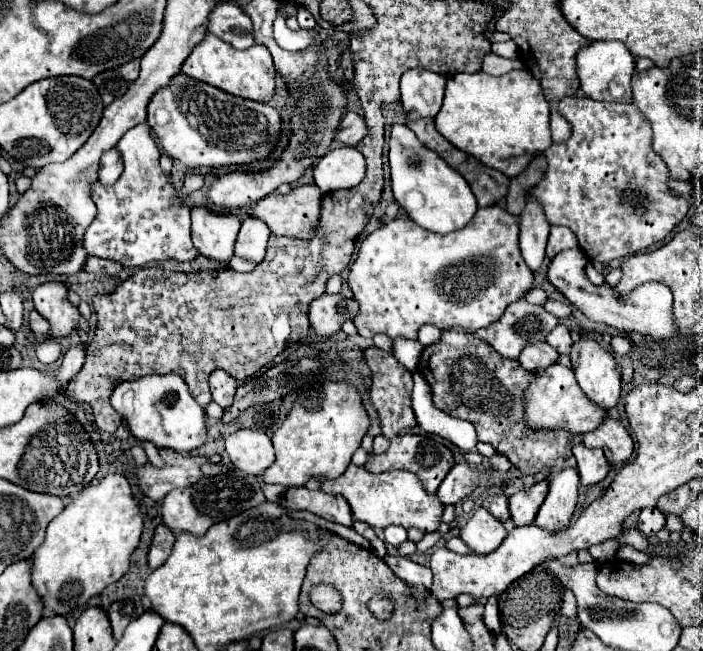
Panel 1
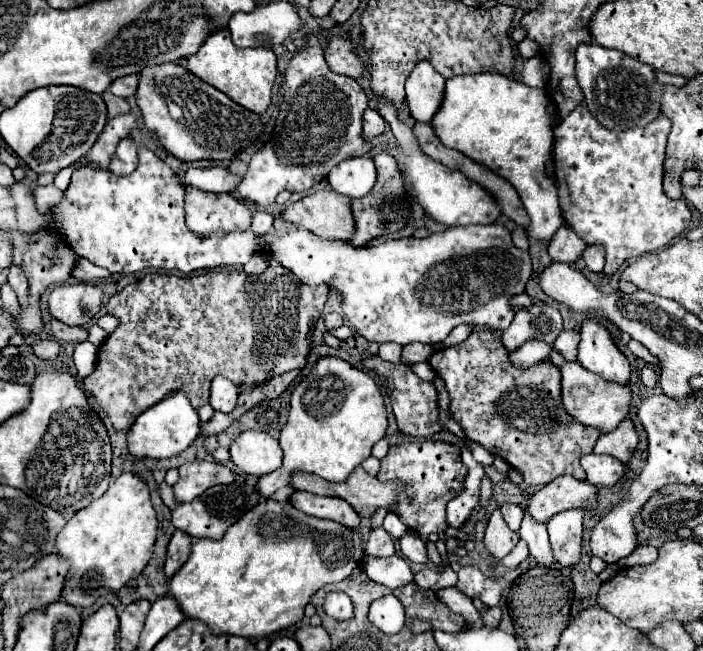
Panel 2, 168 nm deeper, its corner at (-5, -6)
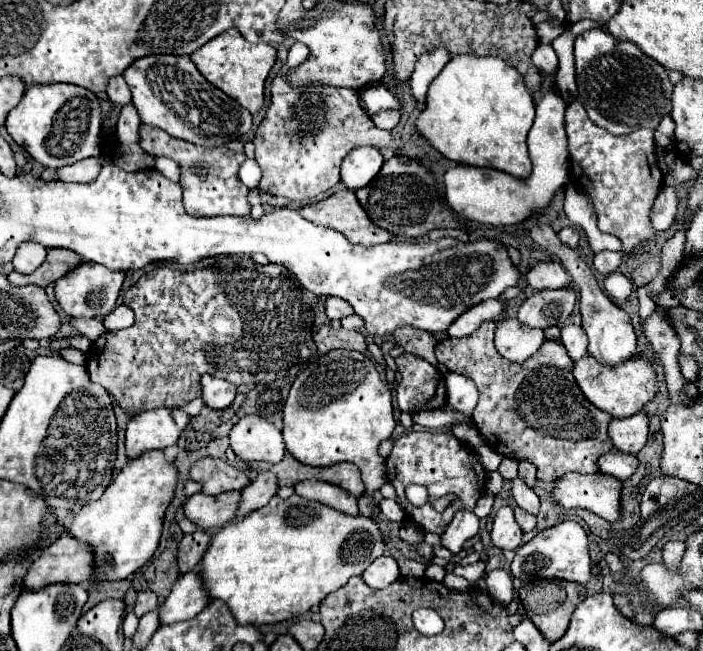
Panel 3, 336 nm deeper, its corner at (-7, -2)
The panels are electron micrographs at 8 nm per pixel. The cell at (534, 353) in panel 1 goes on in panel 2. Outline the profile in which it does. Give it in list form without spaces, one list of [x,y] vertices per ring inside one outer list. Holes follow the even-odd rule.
[[[527,340],[517,350],[509,352],[509,362],[515,368],[529,368],[529,366],[541,362],[541,360],[547,360],[549,350],[551,350],[551,346],[541,342],[541,340]]]

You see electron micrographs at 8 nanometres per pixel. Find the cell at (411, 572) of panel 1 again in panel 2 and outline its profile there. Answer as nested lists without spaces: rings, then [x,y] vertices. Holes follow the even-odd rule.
[[[365,556],[363,570],[369,576],[369,580],[383,584],[387,588],[397,588],[413,582],[413,572],[407,560],[401,556],[389,556],[389,558]]]

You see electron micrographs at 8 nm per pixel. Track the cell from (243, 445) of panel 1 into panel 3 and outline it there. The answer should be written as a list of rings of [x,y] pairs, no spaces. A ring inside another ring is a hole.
[[[243,416],[229,432],[231,448],[243,462],[265,460],[277,464],[285,456],[281,430],[261,416]]]

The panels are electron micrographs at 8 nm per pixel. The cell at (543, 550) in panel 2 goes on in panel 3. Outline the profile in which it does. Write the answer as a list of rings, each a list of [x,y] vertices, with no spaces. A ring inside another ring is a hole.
[[[521,478],[513,480],[513,498],[515,498],[517,506],[523,508],[525,512],[529,512],[529,514],[537,514],[539,512],[539,498],[537,498],[537,494]]]

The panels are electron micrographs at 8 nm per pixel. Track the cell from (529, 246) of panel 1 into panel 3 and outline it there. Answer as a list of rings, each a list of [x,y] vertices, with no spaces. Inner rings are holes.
[[[457,56],[429,86],[425,110],[417,118],[417,130],[449,160],[527,178],[531,174],[527,132],[533,126],[533,118],[535,102],[515,68],[493,56]]]

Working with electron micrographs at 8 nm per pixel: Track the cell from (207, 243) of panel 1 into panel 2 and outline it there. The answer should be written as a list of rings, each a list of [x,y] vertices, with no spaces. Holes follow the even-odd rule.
[[[185,188],[185,222],[187,228],[195,234],[209,234],[209,232],[233,232],[233,230],[245,230],[251,226],[251,212],[245,206],[243,200],[233,198],[231,194],[213,194],[203,192],[199,188]]]

